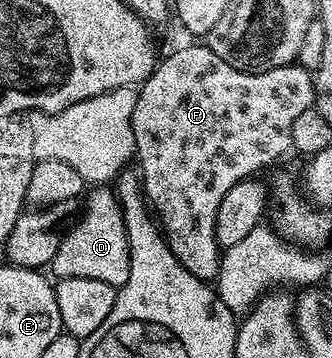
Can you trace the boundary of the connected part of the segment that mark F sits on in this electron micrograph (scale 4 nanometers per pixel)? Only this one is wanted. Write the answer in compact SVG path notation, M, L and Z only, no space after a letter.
M206 45L200 47L180 47L173 55L168 55L157 62L156 67L150 73L150 77L139 84L136 93L136 104L134 105L134 117L132 118L132 128L134 129L134 145L136 146L135 162L140 162L138 166L138 175L142 180L142 190L145 200L150 204L159 226L163 228L164 239L168 242L168 247L178 257L178 261L194 277L205 281L215 280L220 271L220 257L222 248L218 245L216 234L214 233L214 221L218 217L218 205L222 205L222 197L230 193L230 189L238 181L255 176L256 171L270 163L276 163L283 157L287 151L293 150L292 138L290 137L290 128L301 113L306 113L306 109L314 106L316 98L316 84L314 82L313 72L299 65L289 65L286 67L275 67L269 71L243 71L234 69L234 65L226 65L218 53L214 53Z

